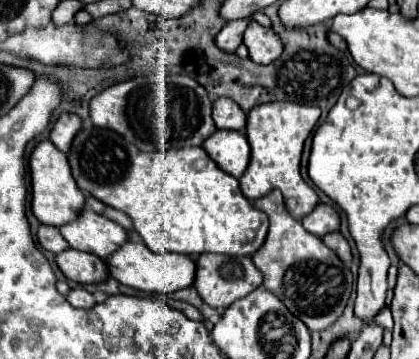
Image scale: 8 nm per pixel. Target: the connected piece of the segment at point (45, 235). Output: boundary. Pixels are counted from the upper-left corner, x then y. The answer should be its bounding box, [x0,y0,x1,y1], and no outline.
[36,224,70,254]

